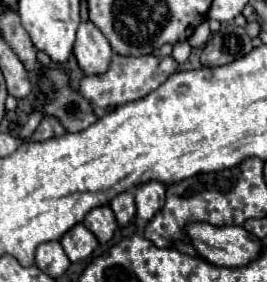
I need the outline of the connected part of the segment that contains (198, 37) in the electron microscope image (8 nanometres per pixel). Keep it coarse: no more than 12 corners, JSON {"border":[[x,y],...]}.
{"border":[[209,21],[193,31],[189,45],[193,49],[203,47],[207,43],[211,31]]}

